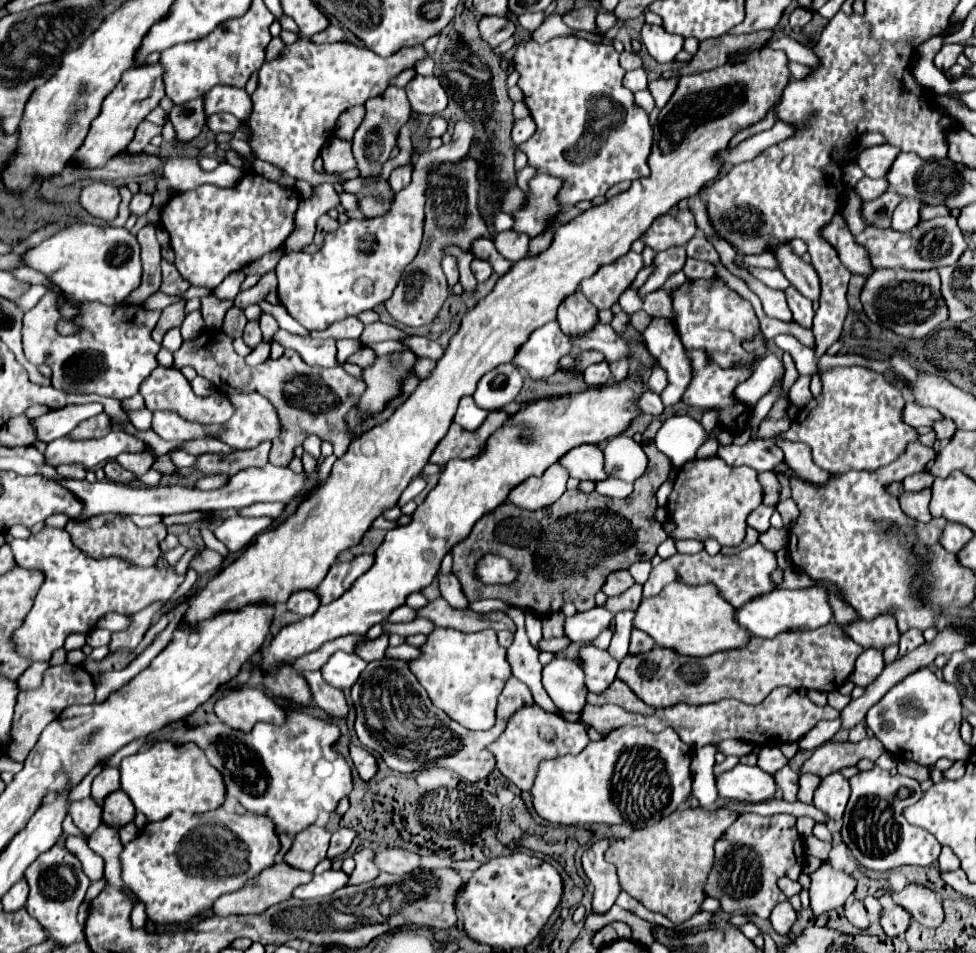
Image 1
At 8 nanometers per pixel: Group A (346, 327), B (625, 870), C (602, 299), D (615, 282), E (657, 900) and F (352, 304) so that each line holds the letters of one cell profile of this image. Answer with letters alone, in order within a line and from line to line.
A
B E
C D
F

